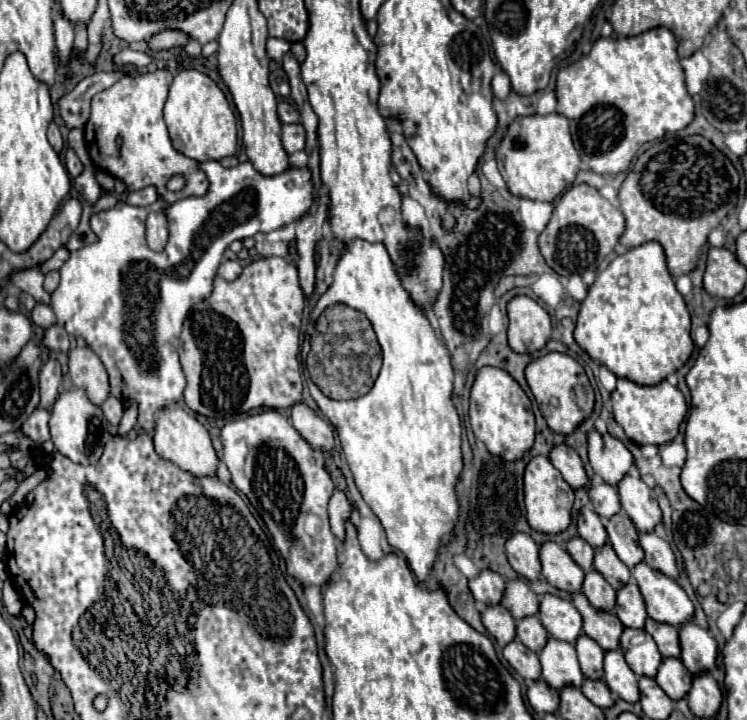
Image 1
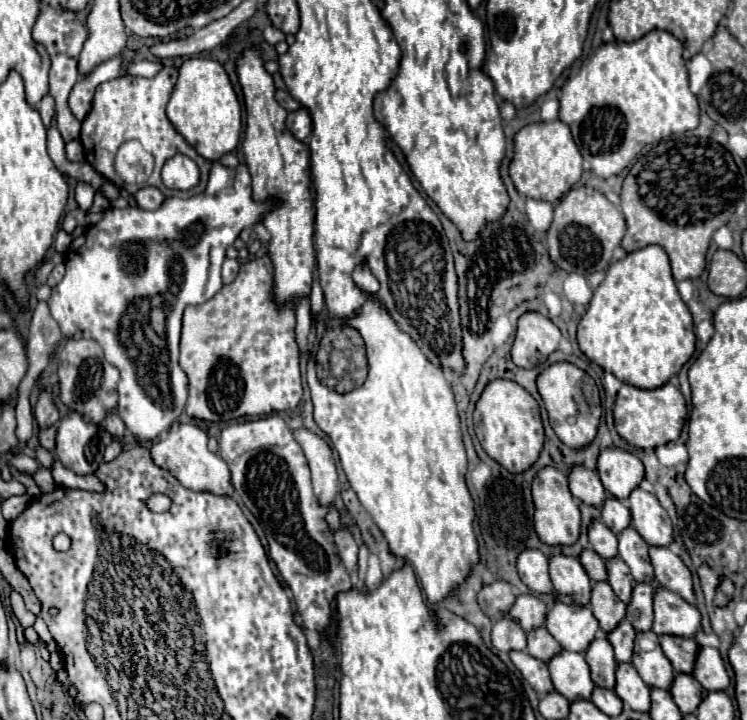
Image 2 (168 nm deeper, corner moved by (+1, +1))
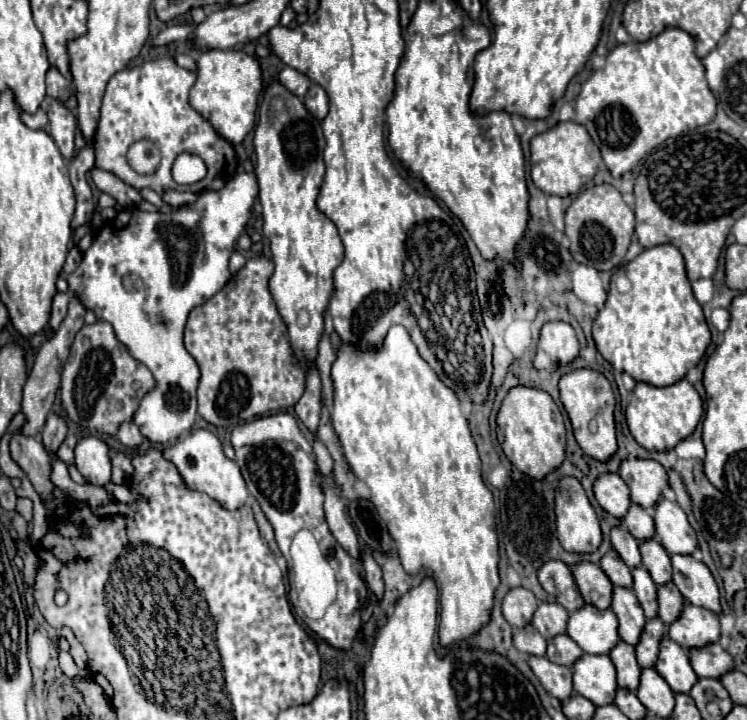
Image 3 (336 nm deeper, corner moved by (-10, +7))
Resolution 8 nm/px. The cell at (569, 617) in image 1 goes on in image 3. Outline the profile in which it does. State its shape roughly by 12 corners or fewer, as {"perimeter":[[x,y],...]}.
{"perimeter":[[611,609],[573,611],[567,635],[591,655],[619,641]]}

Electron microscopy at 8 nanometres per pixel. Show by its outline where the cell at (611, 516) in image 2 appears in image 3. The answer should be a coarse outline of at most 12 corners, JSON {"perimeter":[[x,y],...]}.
{"perimeter":[[631,505],[623,523],[637,541],[655,535],[651,511]]}

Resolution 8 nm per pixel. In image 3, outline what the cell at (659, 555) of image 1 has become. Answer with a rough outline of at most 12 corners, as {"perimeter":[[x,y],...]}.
{"perimeter":[[671,555],[673,583],[699,607],[721,613],[719,589],[705,563]]}

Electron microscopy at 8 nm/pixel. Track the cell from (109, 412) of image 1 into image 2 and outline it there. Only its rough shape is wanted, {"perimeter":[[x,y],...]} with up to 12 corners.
{"perimeter":[[108,415],[104,421],[112,437],[122,439],[126,425],[118,415]]}

